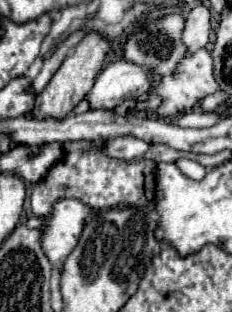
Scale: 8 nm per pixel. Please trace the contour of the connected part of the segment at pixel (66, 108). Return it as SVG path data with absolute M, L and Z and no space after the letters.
M87 33L79 41L79 45L73 49L73 53L69 57L65 57L65 61L61 63L61 67L57 69L57 73L53 75L53 79L49 81L45 91L35 97L35 107L33 107L31 115L35 119L45 119L45 117L65 119L67 115L71 115L73 109L79 105L79 101L91 91L95 77L99 75L99 71L103 67L103 57L105 57L107 49L109 49L109 43L99 33Z

